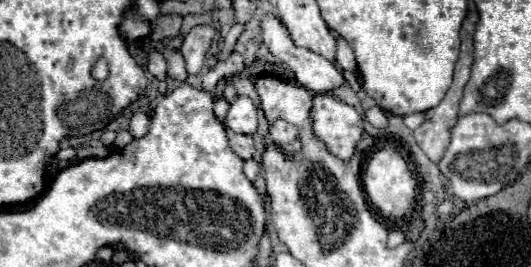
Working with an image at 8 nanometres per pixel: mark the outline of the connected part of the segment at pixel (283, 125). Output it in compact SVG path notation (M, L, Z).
M276 119L274 123L268 125L264 141L266 145L276 145L288 159L294 159L294 155L302 149L298 127L286 123L284 119Z

